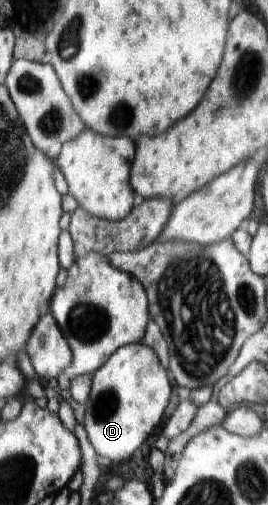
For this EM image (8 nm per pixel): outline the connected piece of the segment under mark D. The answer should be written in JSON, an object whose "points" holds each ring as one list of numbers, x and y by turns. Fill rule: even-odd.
{"points":[[142,342,120,347,98,371,93,372,92,386,84,406,86,412,82,424,96,454,106,463,126,460,128,456,132,456,138,450,138,446,153,434,152,430,162,420,162,414,170,400,170,392,172,390,164,366,160,364,159,357,152,348,148,348,148,345,144,346]]}

